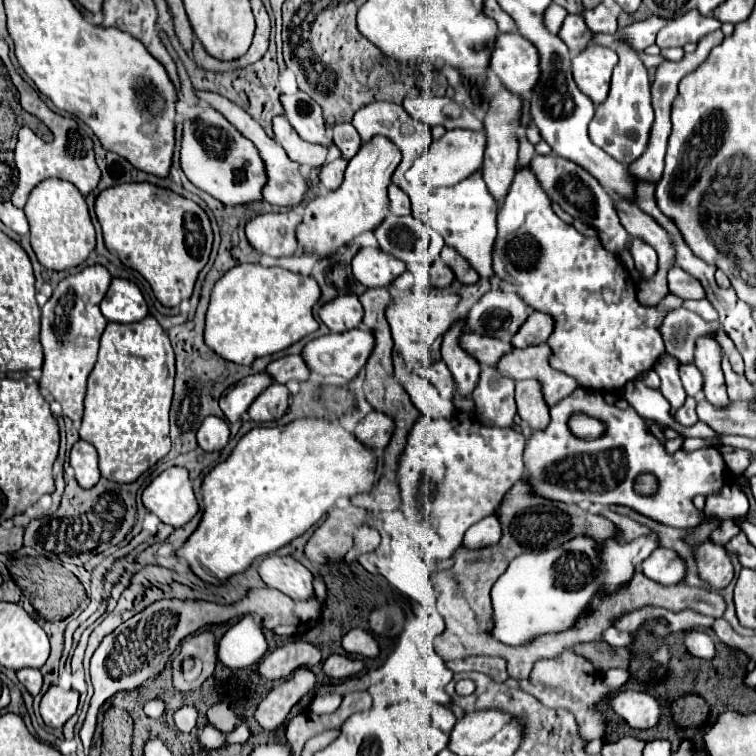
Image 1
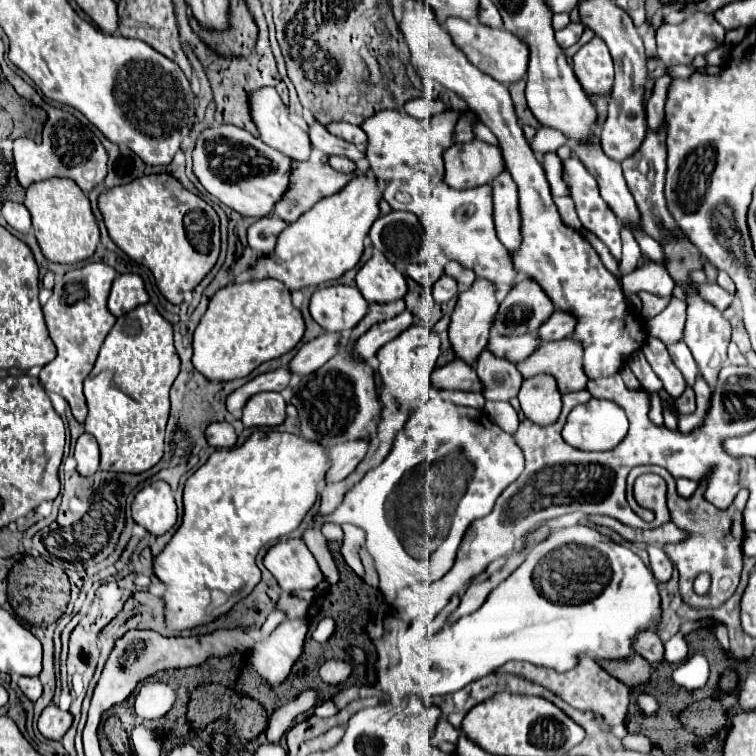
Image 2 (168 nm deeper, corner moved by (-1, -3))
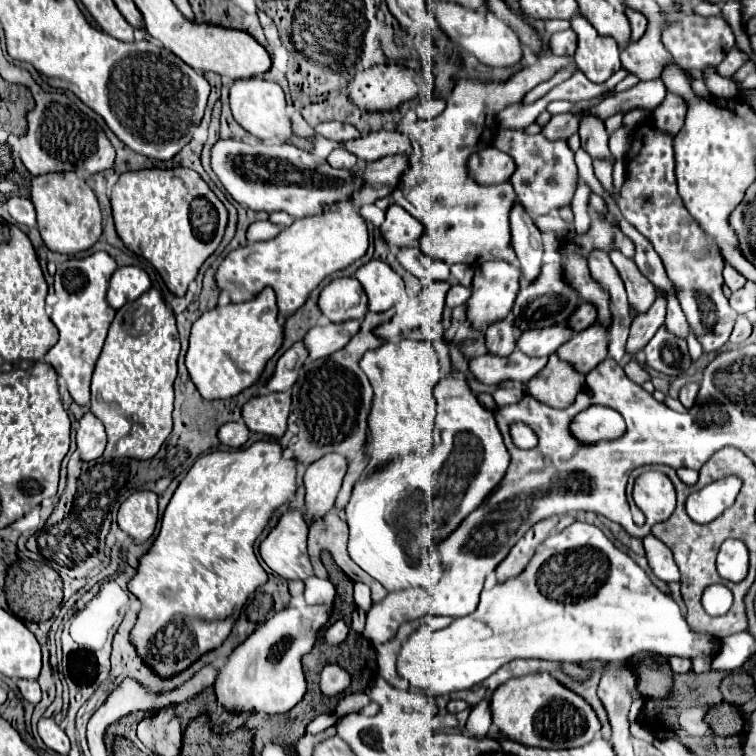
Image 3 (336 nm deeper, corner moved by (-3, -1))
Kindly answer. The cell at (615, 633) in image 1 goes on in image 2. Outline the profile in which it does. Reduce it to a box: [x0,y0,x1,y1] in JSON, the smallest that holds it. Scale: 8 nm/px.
[634,632,664,664]

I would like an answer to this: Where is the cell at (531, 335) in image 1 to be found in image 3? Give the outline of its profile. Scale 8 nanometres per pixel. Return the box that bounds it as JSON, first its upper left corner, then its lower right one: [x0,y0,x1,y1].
[566,302,596,332]

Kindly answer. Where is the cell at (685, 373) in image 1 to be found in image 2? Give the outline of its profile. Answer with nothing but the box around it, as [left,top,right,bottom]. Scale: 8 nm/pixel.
[668,340,698,386]

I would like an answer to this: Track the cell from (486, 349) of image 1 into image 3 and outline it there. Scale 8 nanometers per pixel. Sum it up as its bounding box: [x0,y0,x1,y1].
[516,324,574,356]

